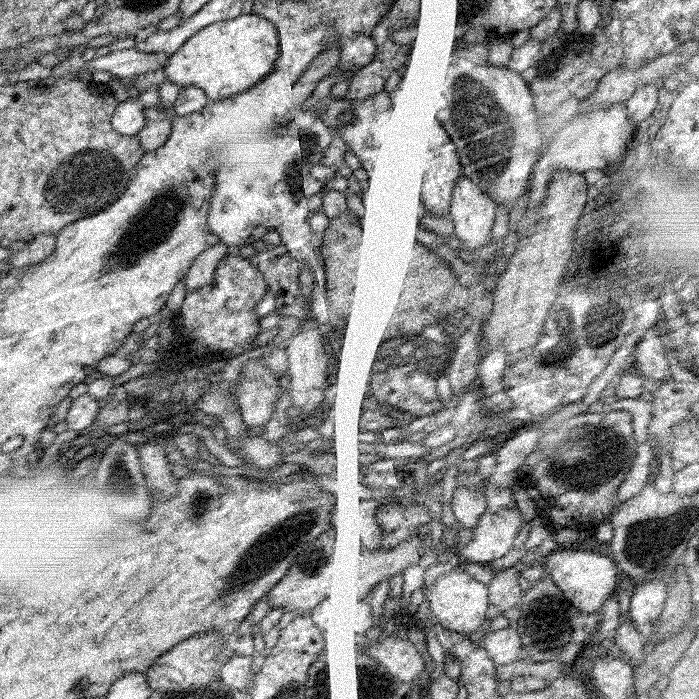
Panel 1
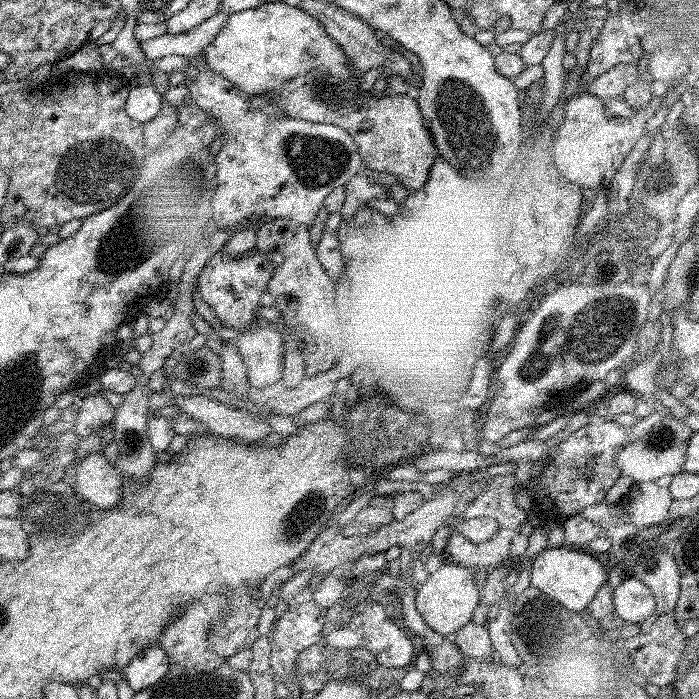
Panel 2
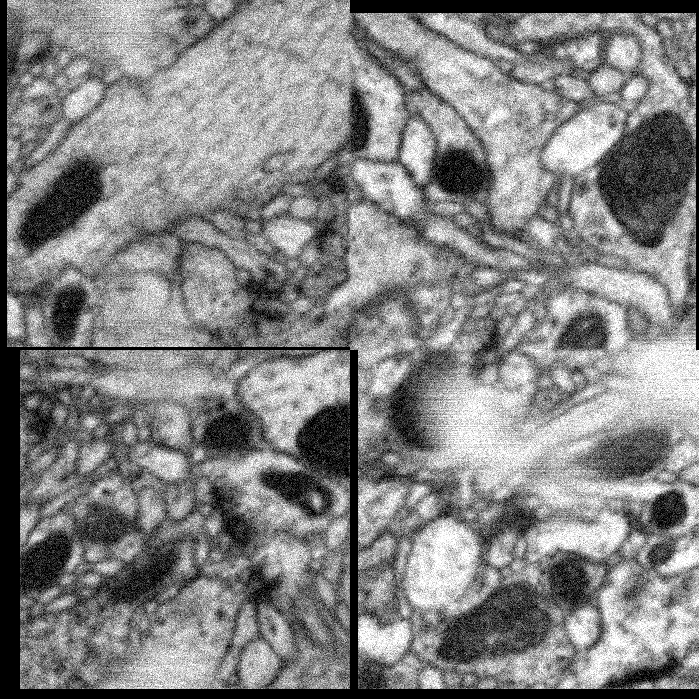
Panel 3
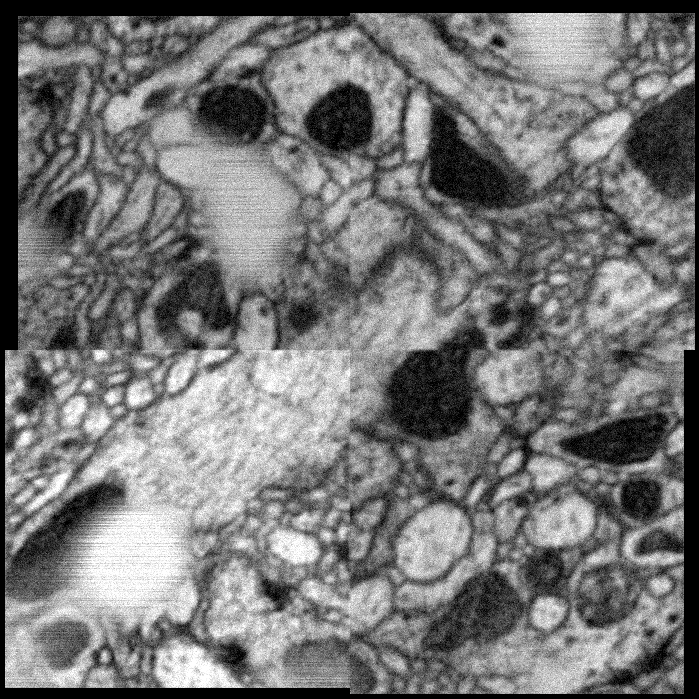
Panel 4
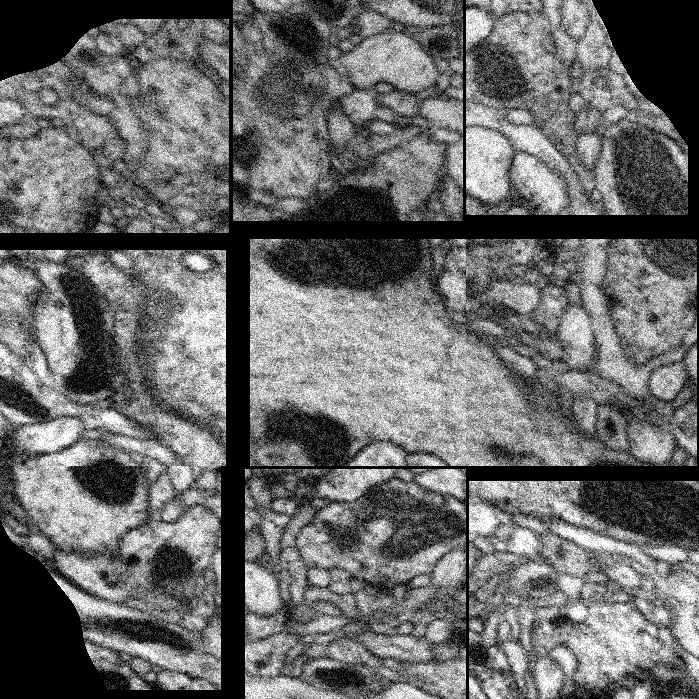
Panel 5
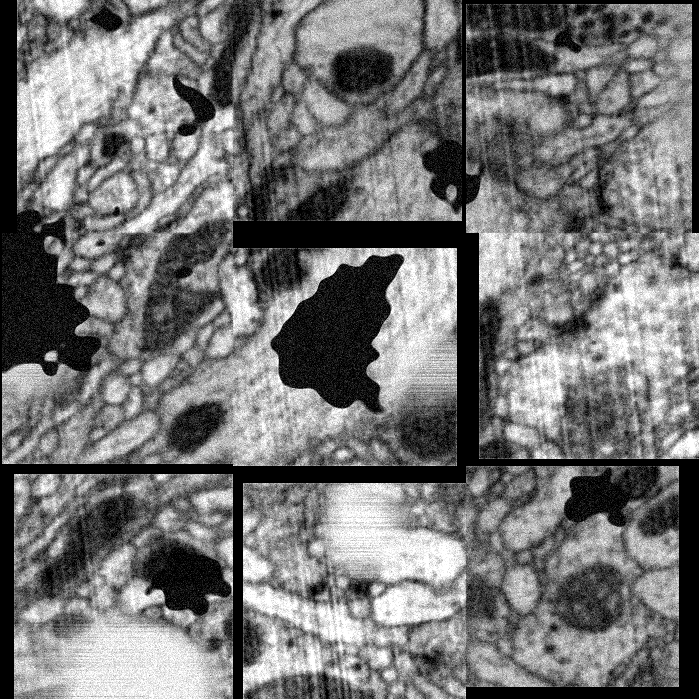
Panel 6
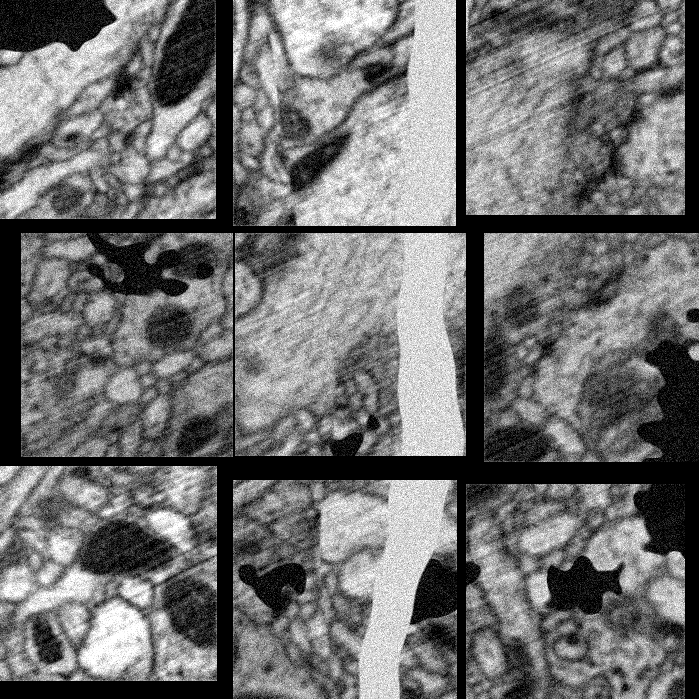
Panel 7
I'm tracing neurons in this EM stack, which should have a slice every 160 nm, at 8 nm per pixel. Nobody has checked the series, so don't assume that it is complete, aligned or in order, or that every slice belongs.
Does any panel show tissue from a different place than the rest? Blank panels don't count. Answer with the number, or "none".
none

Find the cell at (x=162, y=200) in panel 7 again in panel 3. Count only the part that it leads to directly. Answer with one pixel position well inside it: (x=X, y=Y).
(x=187, y=639)

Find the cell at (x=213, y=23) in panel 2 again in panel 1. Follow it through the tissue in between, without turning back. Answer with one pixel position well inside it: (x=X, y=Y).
(x=127, y=64)

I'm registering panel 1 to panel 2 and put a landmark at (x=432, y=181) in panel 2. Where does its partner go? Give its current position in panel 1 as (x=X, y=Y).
(x=450, y=169)

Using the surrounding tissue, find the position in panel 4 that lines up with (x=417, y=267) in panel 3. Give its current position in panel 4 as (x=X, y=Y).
(x=419, y=272)

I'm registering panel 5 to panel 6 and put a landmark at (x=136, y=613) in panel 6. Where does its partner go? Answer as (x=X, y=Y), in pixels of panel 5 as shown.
(x=682, y=421)

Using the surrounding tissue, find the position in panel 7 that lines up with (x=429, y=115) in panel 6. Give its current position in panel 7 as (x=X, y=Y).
(x=394, y=101)

